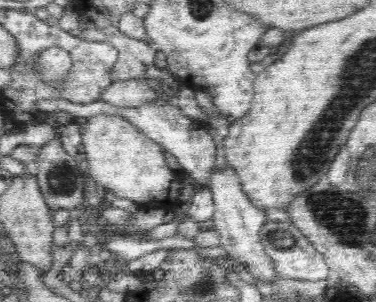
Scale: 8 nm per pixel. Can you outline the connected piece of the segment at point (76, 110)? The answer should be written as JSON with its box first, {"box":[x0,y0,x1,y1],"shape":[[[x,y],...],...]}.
{"box":[68,101,216,188],"shape":[[[96,101],[88,105],[70,103],[68,113],[76,118],[94,117],[95,114],[121,114],[137,126],[148,138],[158,143],[163,151],[169,151],[176,157],[181,169],[186,171],[198,188],[204,188],[204,181],[214,173],[216,168],[216,143],[210,136],[206,122],[188,119],[181,113],[175,102],[172,104],[147,104],[141,108],[118,108],[104,101]]]}

